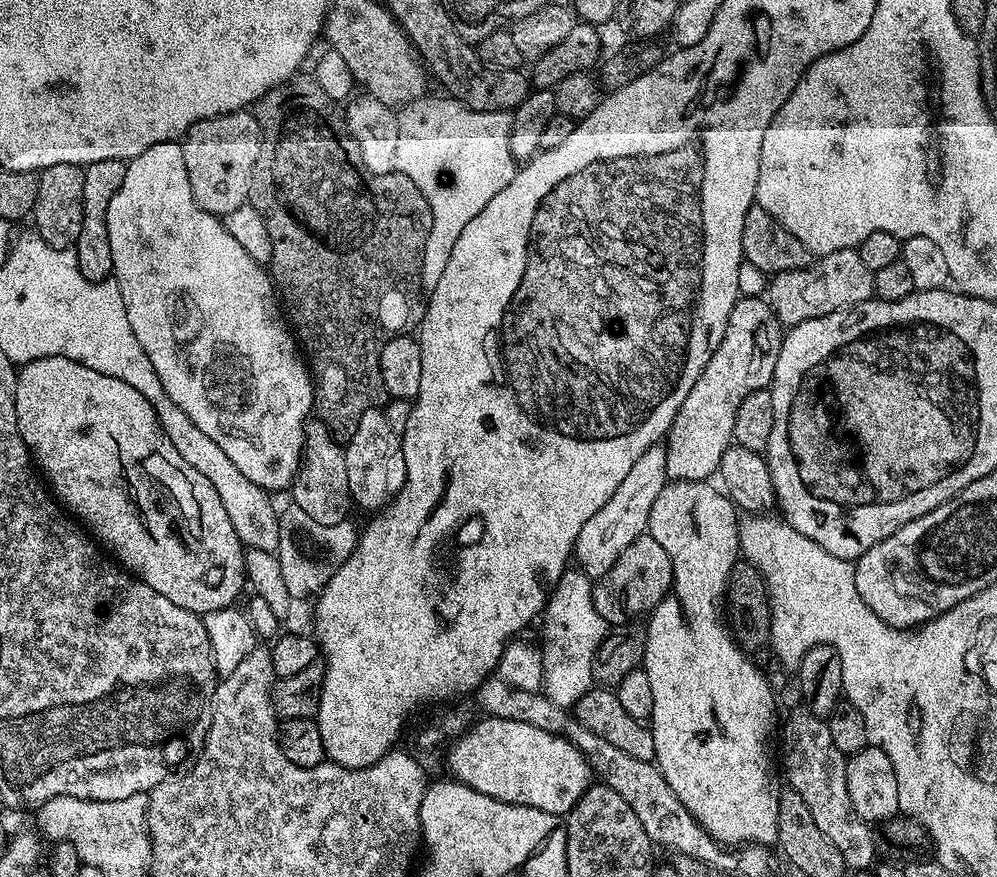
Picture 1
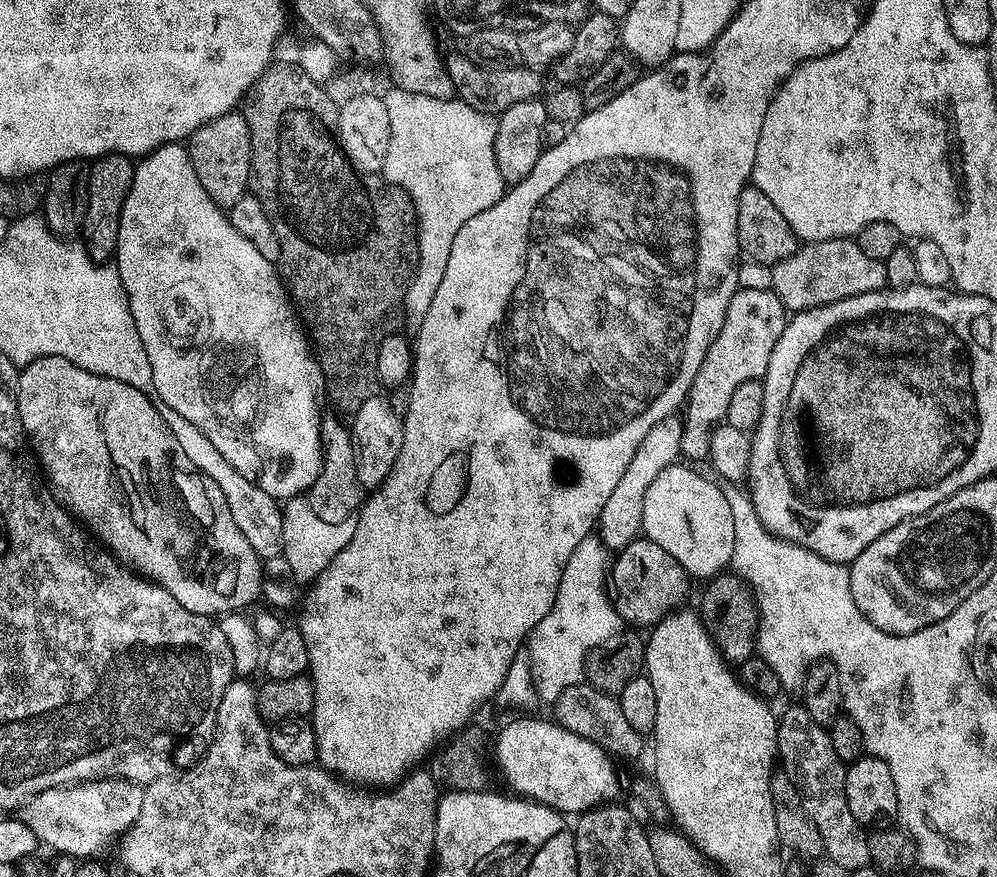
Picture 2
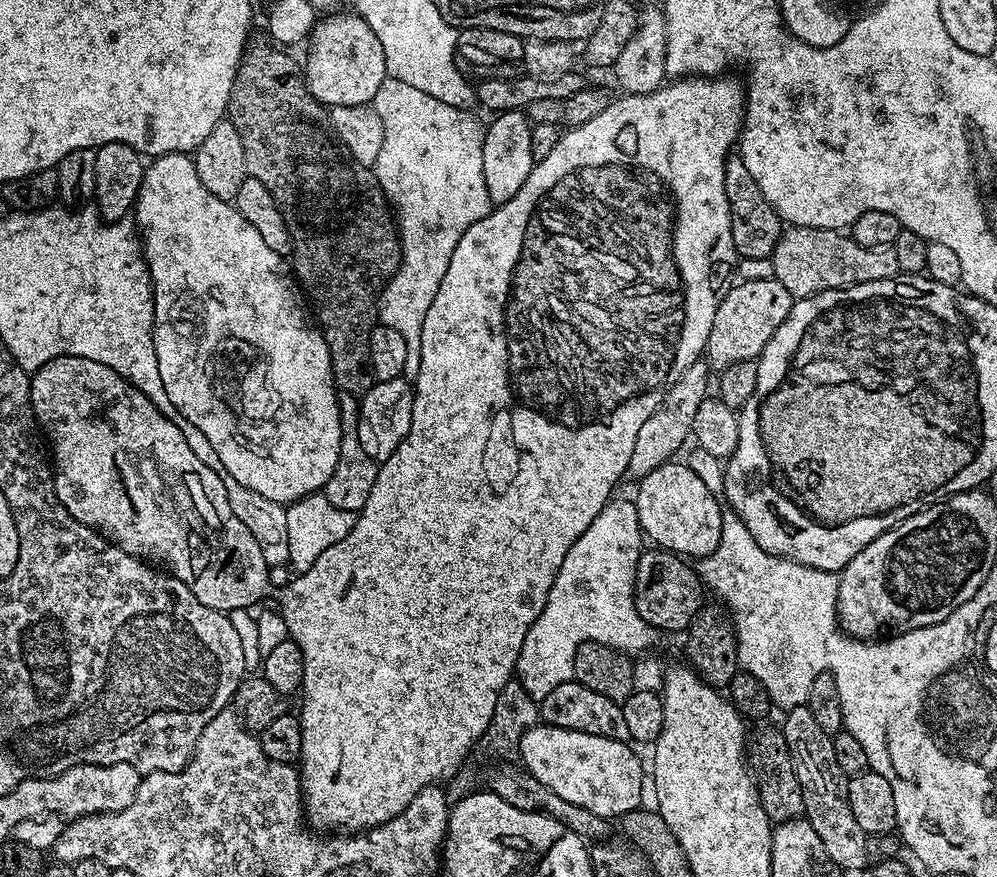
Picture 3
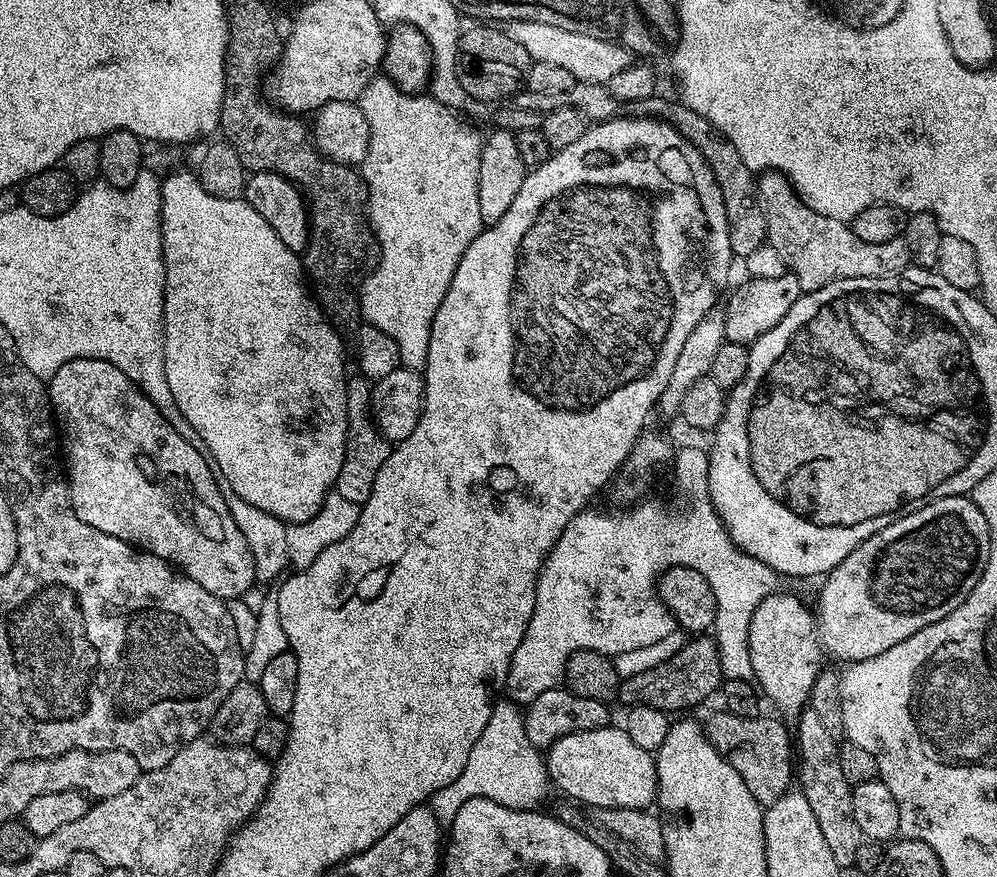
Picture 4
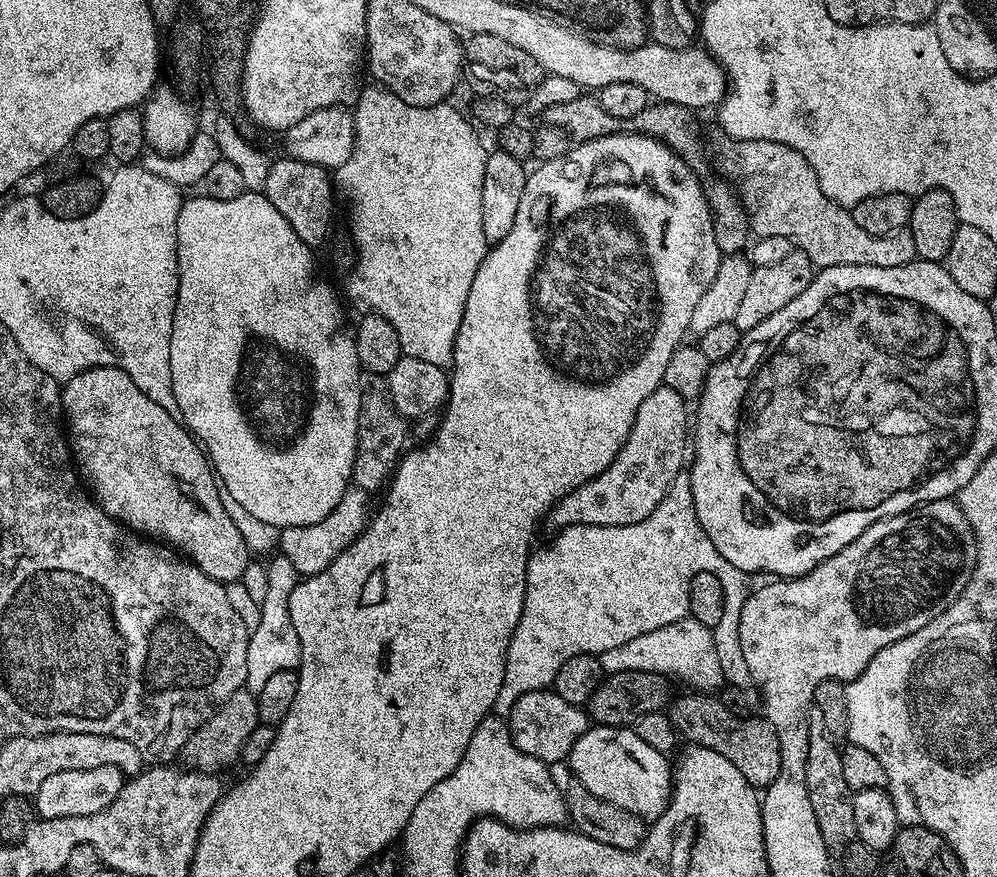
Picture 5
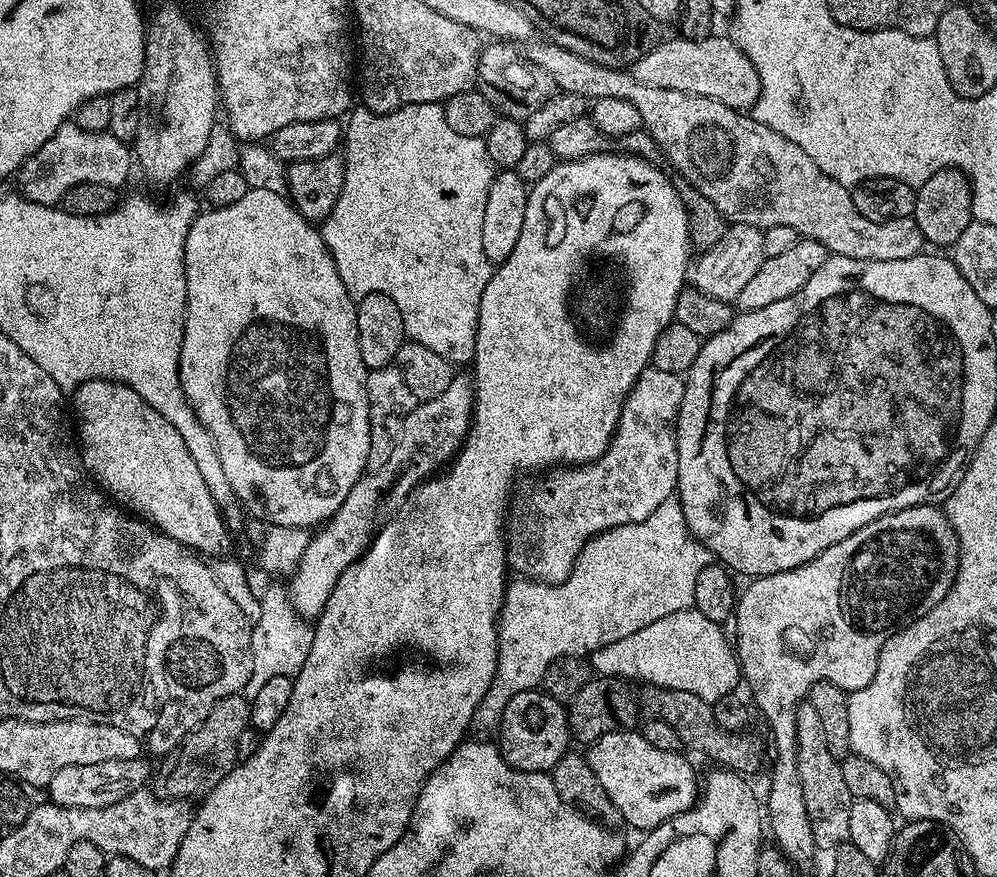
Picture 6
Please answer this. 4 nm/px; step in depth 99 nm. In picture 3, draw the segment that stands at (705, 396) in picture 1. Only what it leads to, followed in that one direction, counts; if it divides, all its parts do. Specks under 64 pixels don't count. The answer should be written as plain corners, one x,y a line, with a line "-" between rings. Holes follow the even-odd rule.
775,278
762,282
740,280
733,283
718,306
718,314
714,314
714,326
710,326
710,338
706,349
709,369
723,370
734,366
734,362
746,362
760,357
766,342
770,342
770,338
774,338
774,330
778,330
778,326
782,326
782,322
786,322
793,303
794,297
790,294
790,290
786,290
786,286
782,286
782,282
778,282

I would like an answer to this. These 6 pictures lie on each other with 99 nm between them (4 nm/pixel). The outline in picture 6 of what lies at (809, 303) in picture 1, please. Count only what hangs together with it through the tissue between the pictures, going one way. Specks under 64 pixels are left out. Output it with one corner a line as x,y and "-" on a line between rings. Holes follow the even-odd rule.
532,42
527,45
526,55
528,59
532,60
538,66
542,66
542,70
546,70
553,78
554,82
556,83
557,89
561,92
573,92
574,94
582,94
583,96
588,97
589,101
597,100
598,98
626,98
630,102
634,102
634,106
638,106
638,114
642,114
642,128
643,131
646,131
652,135
652,141
657,146
657,149
662,153
664,152
664,156
666,159
672,163
671,171
675,173
677,172
678,175
681,177
679,178
683,183
689,184
690,186
694,186
694,190
698,190
698,194
706,194
706,198
710,198
710,202
714,202
714,206
724,215
725,221
731,222
732,224
749,224
750,226
754,226
758,229
766,229
770,226
790,226
793,230
796,231
797,237
800,238
807,238
810,240
817,240
818,242
822,242
822,246
826,246
828,248
829,253
833,256
845,256
846,258
858,258
859,260
877,260
878,262
890,262
891,260
905,260
906,258
914,258
915,256
921,255
925,251
926,248
926,241
924,235
922,234
922,230
918,230
918,222
912,219
911,216
907,216
906,218
894,218
893,220
887,220
885,224
879,224
878,222
870,222
870,218
862,218
862,214
858,214
858,210
854,206
854,202
852,201
852,193
849,191
845,185
839,184
838,182
834,182
834,178
830,178
827,174
825,174
822,170
818,170
818,166
814,166
814,158
810,158
810,154
806,154
806,150
802,150
802,146
794,146
794,142
790,142
790,138
782,138
782,134
778,134
774,130
770,130
770,126
766,126
765,124
759,124
757,120
753,120
751,115
745,114
743,111
731,108
730,106
726,106
722,102
718,102
714,98
702,98
701,96
695,96
694,94
686,94
682,90
666,90
665,88
659,88
658,86
646,86
642,82
638,82
635,80
631,73
626,70
619,70
616,68
607,68
604,64
596,64
593,60
584,60
578,54
574,54
570,50
566,50
565,48
558,48
555,46
547,46
548,48
543,48
542,45
536,44
537,42

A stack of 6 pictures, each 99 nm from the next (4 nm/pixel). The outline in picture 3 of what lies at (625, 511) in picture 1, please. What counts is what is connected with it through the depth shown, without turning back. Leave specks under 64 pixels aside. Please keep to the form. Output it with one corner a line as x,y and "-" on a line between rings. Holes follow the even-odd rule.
707,359
695,360
662,398
658,410
654,410
654,414
646,418
646,422
638,430
638,439
634,442
634,454
630,454
627,470
629,477
639,478
650,474
650,470
669,463
675,457
672,455
684,443
689,443
694,426
694,414
698,414
698,406
702,406
702,402
710,396
708,375
710,375
710,369

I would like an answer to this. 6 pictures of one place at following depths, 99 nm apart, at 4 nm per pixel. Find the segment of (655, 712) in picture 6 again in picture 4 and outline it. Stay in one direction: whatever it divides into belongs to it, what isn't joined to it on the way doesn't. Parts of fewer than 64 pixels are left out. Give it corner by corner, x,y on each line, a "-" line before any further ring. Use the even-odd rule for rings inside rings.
719,710
702,727
708,741
738,770
742,782
746,782
746,790
754,794
754,798
762,806
778,802
794,784
794,740
776,720
767,714
754,718
742,718
733,712

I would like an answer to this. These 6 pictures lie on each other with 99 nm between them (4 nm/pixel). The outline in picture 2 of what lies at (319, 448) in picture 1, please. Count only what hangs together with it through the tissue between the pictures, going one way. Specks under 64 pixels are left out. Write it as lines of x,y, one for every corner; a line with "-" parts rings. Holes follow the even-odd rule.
325,415
320,421
320,444
324,453
324,465
320,467
318,478
308,489
306,497
314,513
323,522
338,523
342,518
357,514
366,499
366,489
360,482
356,441
352,429
339,420
339,415

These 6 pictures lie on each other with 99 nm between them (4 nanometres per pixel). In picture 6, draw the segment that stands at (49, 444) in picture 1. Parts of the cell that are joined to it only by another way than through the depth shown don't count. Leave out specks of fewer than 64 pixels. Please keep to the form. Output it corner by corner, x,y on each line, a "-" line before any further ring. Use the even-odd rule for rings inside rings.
91,380
85,384
79,384
74,389
70,396
70,408
71,411
72,408
76,411
76,420
80,423
80,436
78,432
80,459
85,469
94,477
95,483
99,485
115,503
123,506
131,515
148,521
153,528
157,528
170,538
174,538
179,544
184,544
187,548
191,548
193,553
203,554
205,557
212,556
211,558
220,558
227,553
224,551
227,550
228,539
230,539
228,525
224,523
224,517
220,515
218,506
214,502
214,497
212,497
209,488
206,486
206,478
202,478
202,474
198,470
198,462
194,462
190,450
186,450
186,442
182,442
182,434
178,434
178,430
174,430
174,426
170,422
166,422
166,418
162,418
162,414
158,414
158,410
154,410
154,406
146,403
142,398
142,394
130,390
130,386
119,384
113,380

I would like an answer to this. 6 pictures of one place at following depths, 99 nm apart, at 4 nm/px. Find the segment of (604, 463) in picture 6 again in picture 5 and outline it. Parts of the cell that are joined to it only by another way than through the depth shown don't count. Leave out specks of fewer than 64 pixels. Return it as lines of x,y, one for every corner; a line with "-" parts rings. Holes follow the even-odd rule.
661,386
658,390
654,390
654,394
650,394
650,398
646,398
646,402
642,402
642,406
638,406
636,417
634,418
634,426
630,430
630,434
626,438
626,442
622,446
622,450
618,450
618,454
614,458
614,462
610,462
610,466
602,474
598,474
593,480
588,480
582,486
575,488
570,494
566,494
566,498
562,498
553,506
550,513
550,520
556,523
557,529
568,528
571,524
593,524
594,526
626,526
634,522
642,522
642,518
650,518
650,514
654,514
654,510
658,506
658,502
662,502
662,498
666,498
666,494
670,490
670,486
674,482
674,478
678,478
680,472
685,471
686,456
684,460
684,451
690,448
690,408
689,405
674,390

